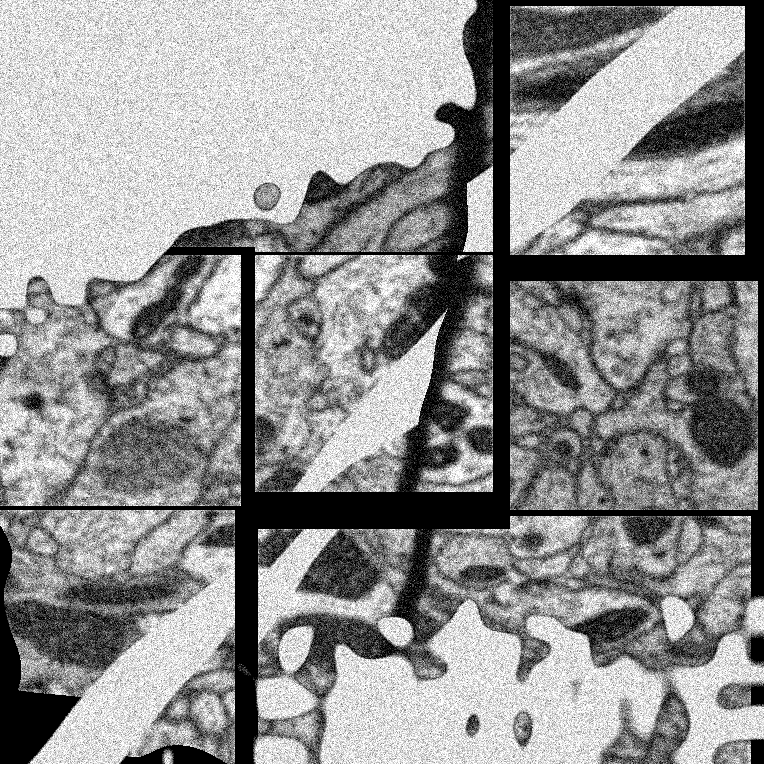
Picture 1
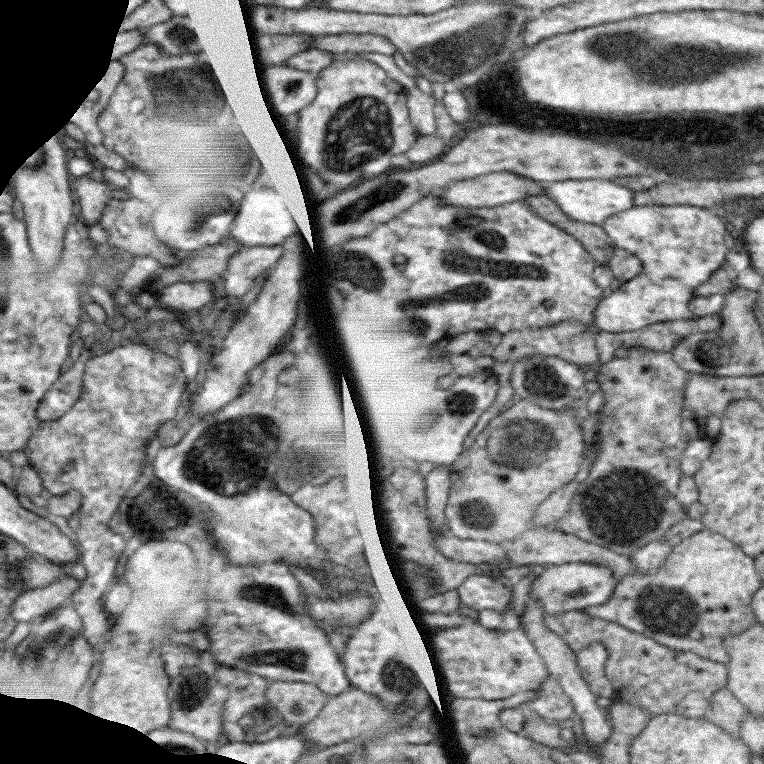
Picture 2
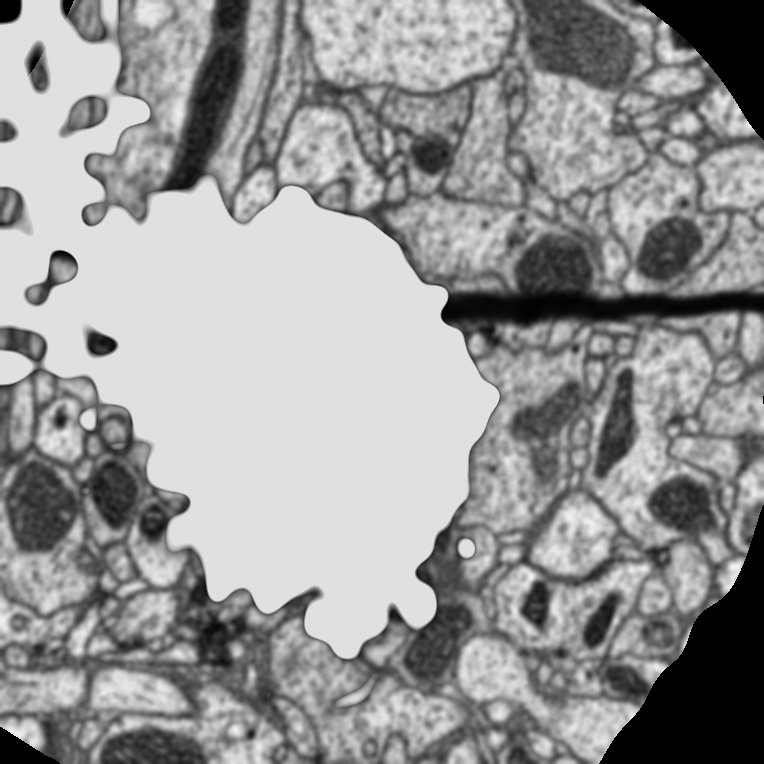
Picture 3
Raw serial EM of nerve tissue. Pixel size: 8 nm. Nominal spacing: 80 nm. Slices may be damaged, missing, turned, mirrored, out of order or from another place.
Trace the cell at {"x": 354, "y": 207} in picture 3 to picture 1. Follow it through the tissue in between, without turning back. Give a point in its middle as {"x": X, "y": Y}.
{"x": 639, "y": 298}

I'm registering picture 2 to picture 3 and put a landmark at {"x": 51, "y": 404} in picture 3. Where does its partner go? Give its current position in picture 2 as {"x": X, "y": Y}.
{"x": 312, "y": 68}

